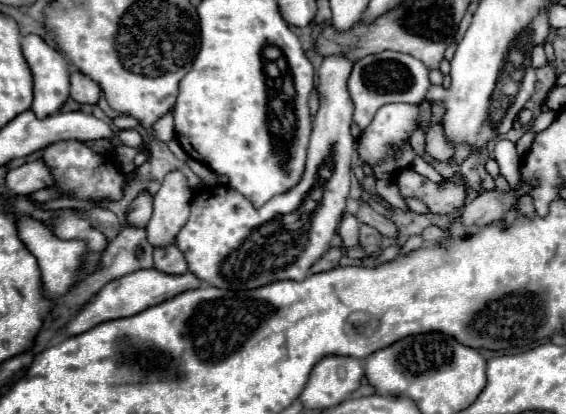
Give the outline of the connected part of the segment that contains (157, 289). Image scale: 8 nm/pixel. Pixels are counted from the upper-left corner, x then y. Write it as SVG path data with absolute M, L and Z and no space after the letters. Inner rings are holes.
M146 268L146 270L138 270L132 274L126 274L118 280L112 280L110 284L106 284L66 326L68 336L76 336L82 334L90 328L94 328L100 322L108 322L108 320L116 320L116 318L126 318L126 316L134 316L154 304L160 304L164 300L174 298L176 294L184 292L184 290L192 290L192 288L200 288L202 282L200 278L196 278L196 274L186 272L186 274L166 274L160 272L156 268Z

